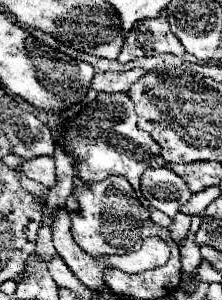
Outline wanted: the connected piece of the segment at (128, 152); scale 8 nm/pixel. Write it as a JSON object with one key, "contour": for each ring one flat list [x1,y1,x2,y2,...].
{"contour":[[99,92,99,96,67,124,63,144,79,158,77,174,85,182,97,182,105,180,111,174,121,174,131,182,140,202,149,209,151,220,157,226,171,224,169,216,151,207,145,196,141,196,141,174,151,168,153,160,159,156,159,144,155,144,155,140,151,140,151,136,147,136,147,132,137,126,135,104,131,104,131,98,127,94]]}

